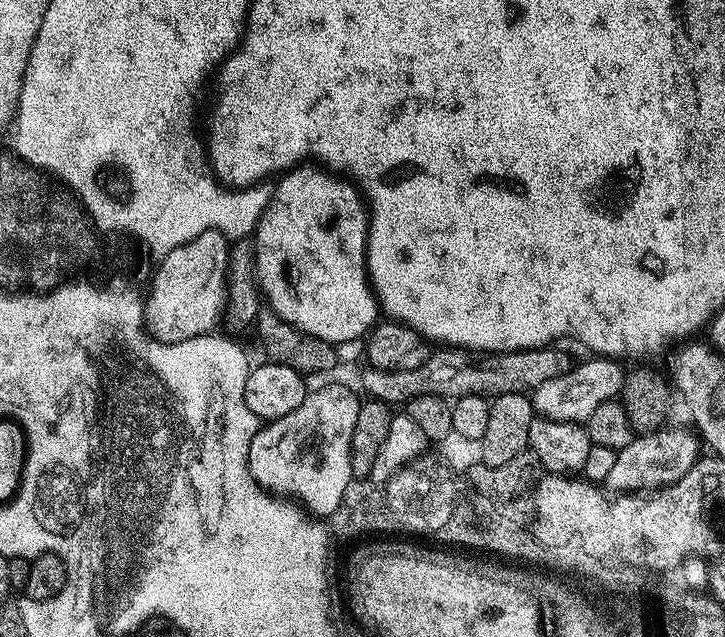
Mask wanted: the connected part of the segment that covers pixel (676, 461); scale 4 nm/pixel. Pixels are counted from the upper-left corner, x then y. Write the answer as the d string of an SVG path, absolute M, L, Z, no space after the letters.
M665 426L654 432L633 435L630 446L616 453L610 478L606 482L613 493L640 494L645 490L663 488L664 485L673 484L678 478L682 478L694 467L701 455L700 448L702 449L697 433L691 427L672 427Z

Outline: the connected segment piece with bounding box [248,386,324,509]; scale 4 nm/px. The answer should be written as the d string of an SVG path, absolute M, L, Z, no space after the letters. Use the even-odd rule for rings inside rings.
M324 386L309 391L302 406L298 406L298 410L290 410L286 418L265 423L250 442L248 451L248 475L252 477L257 487L276 498L287 496L294 500L297 497L303 497L314 509L316 508L316 484L318 484L316 480L316 400L324 400Z

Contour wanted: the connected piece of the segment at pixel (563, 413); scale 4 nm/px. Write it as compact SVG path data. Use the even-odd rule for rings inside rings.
M588 358L585 364L577 363L562 378L550 378L530 393L533 409L539 415L558 422L587 422L590 414L602 406L602 402L615 400L623 393L625 369L620 369L615 359Z

